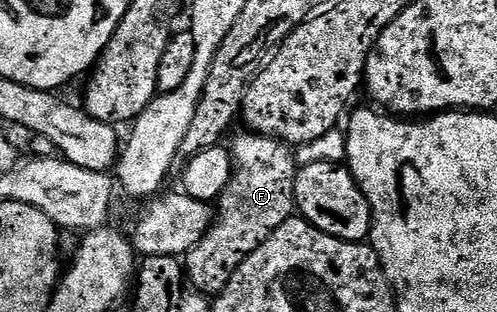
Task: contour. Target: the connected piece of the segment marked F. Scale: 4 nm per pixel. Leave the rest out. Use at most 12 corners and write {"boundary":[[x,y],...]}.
{"boundary":[[243,131],[211,230],[185,255],[218,295],[296,212],[295,149]]}

